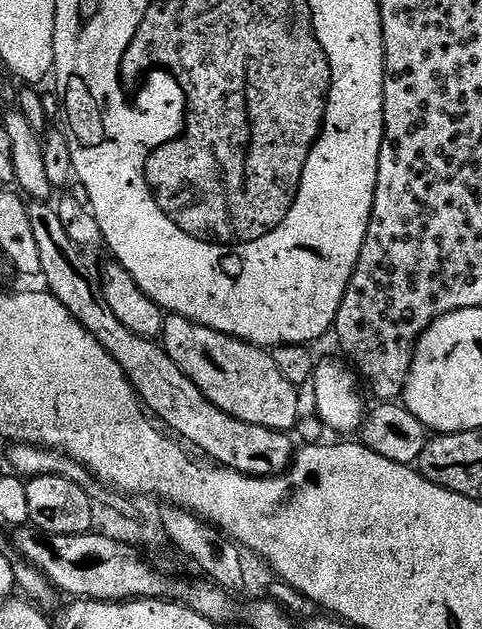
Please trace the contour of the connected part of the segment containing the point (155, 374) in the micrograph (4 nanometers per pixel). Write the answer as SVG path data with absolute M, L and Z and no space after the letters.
M31 202L27 209L41 254L41 276L46 281L46 291L55 296L57 302L61 302L61 306L65 306L69 314L73 314L73 318L77 318L77 322L81 322L81 326L85 326L85 330L89 330L89 334L93 334L93 338L105 346L105 350L109 350L121 370L125 370L128 382L135 387L136 396L160 425L166 426L192 449L200 448L208 461L234 468L245 476L278 476L280 472L290 469L297 444L290 440L292 437L288 433L241 422L225 414L225 410L213 406L213 402L201 394L199 387L184 374L177 362L173 362L173 358L169 358L162 346L155 340L135 336L133 330L117 322L109 307L106 291L100 285L98 288L86 276L87 268L79 257L82 256L81 249L73 242L73 238L69 238L65 222L61 222L59 217L58 207L51 202Z

